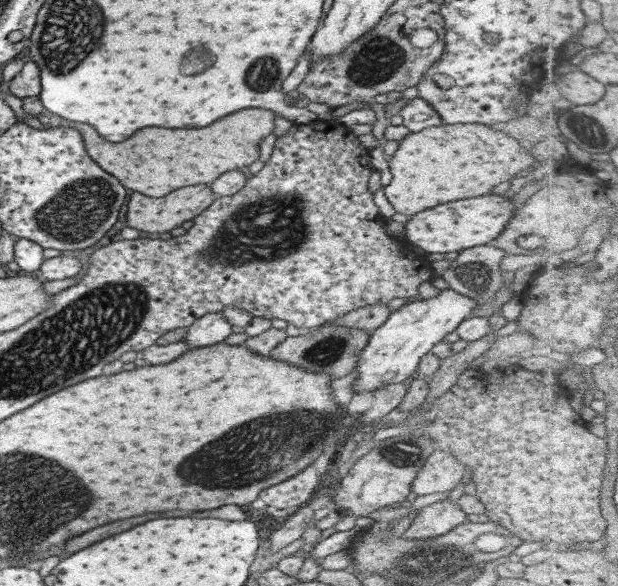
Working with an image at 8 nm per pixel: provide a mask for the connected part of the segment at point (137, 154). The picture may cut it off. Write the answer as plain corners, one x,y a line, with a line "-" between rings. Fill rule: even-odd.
253,107
245,111
237,111
233,115
225,115
217,119
209,127
201,129
161,129
161,127
145,127
135,131
129,139
121,143
103,141
91,127
80,125
67,119
59,119
61,126
77,129
83,137
87,156
99,165
105,173
113,175
125,189
145,193
149,197
161,197
169,191
185,185
211,183
221,173
229,169
247,167
258,159
260,141
273,131
274,112
-
143,161
145,165
137,165
-
165,161
175,163
165,163

